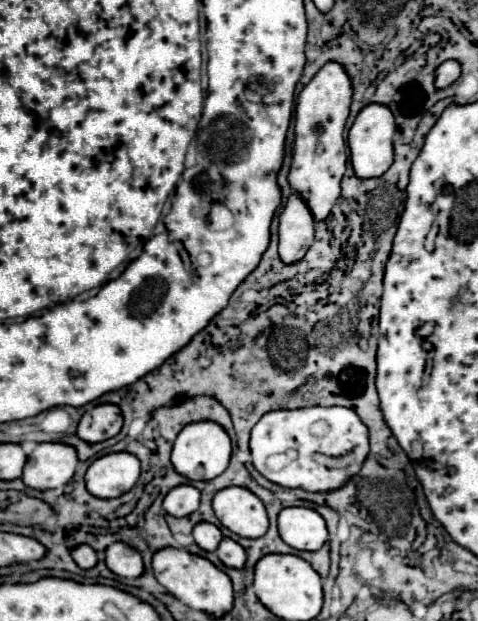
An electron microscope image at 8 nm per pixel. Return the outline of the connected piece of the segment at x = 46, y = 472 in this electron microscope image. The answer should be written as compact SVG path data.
M37 444L31 452L21 480L35 490L55 490L69 484L77 468L77 452L67 444Z

